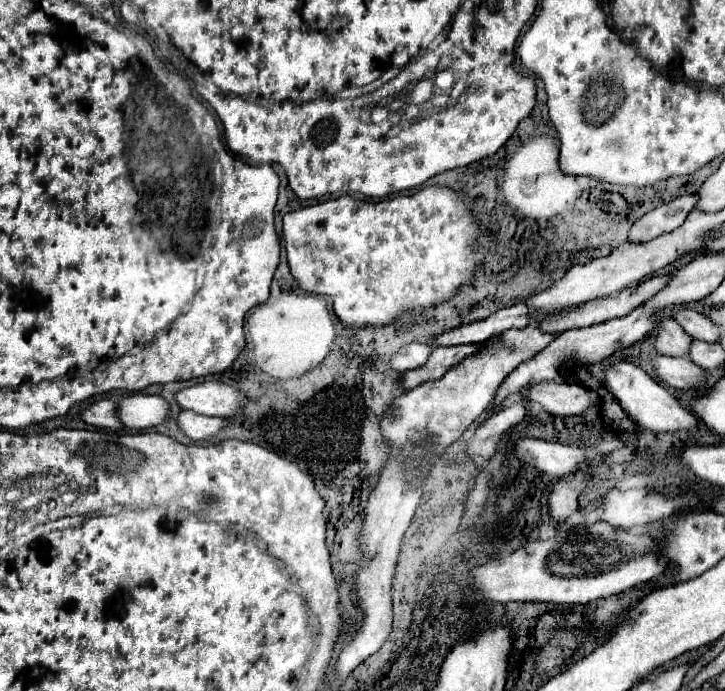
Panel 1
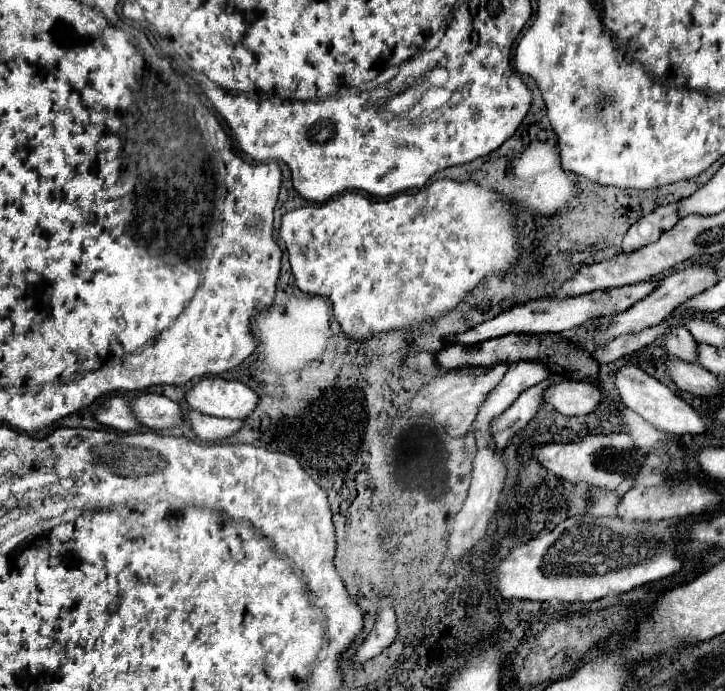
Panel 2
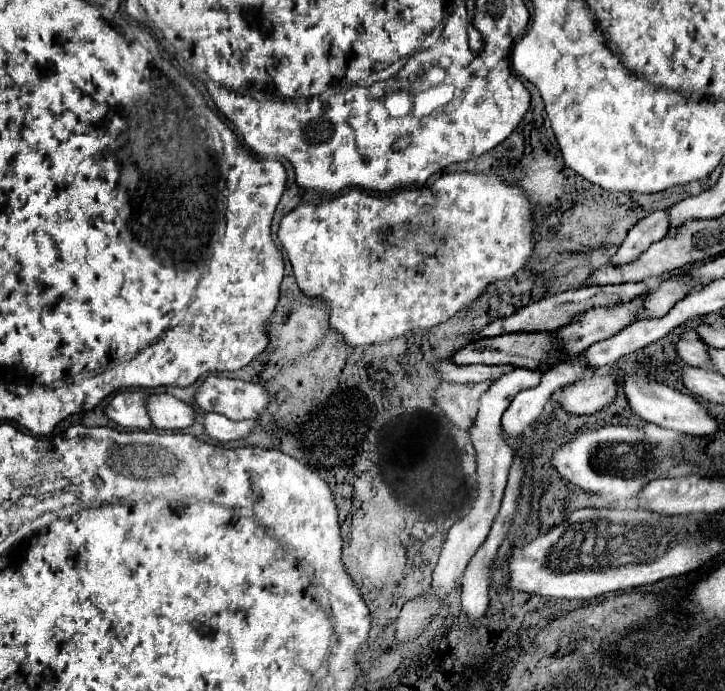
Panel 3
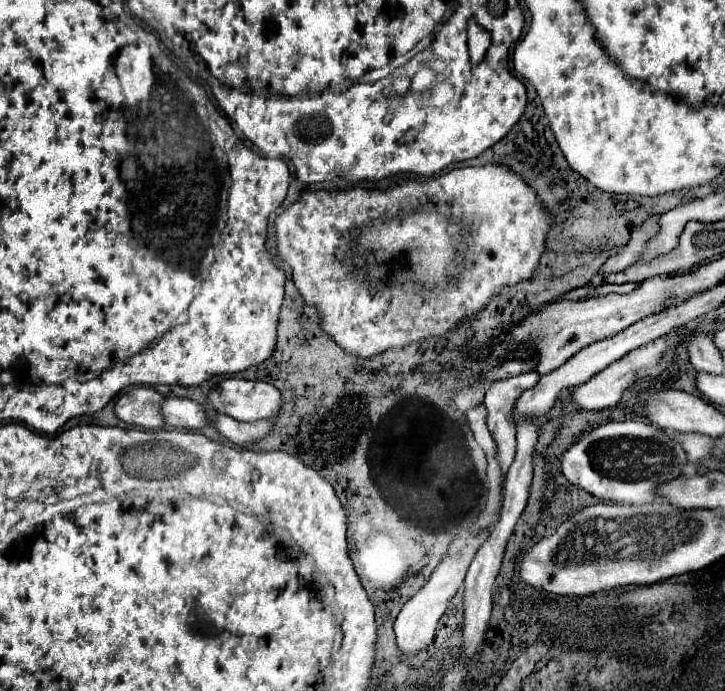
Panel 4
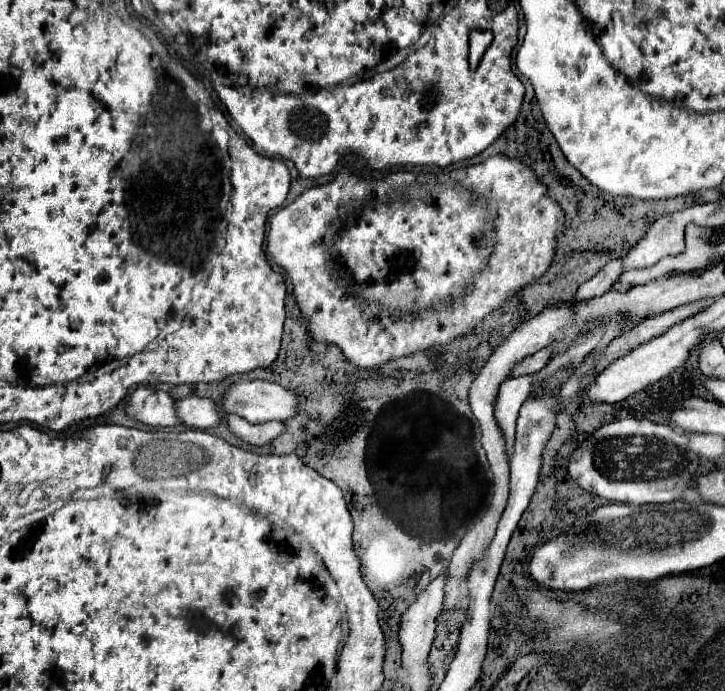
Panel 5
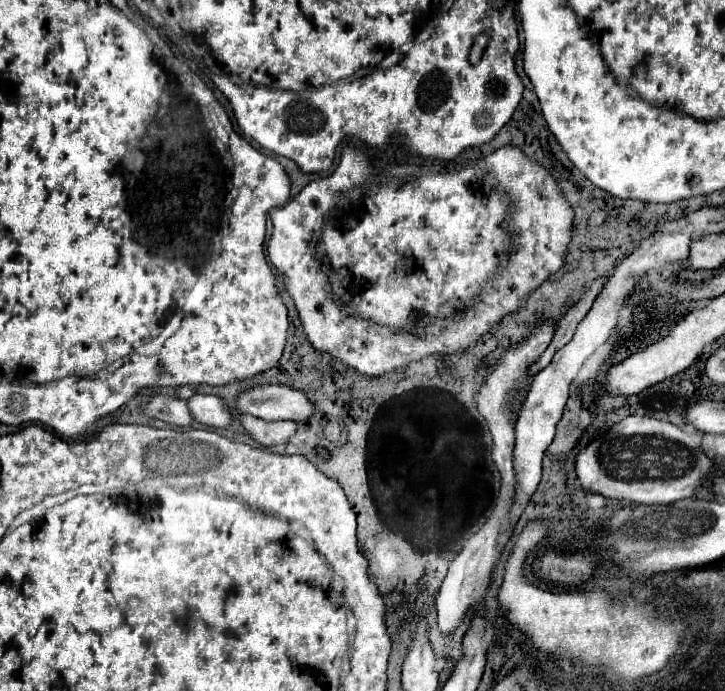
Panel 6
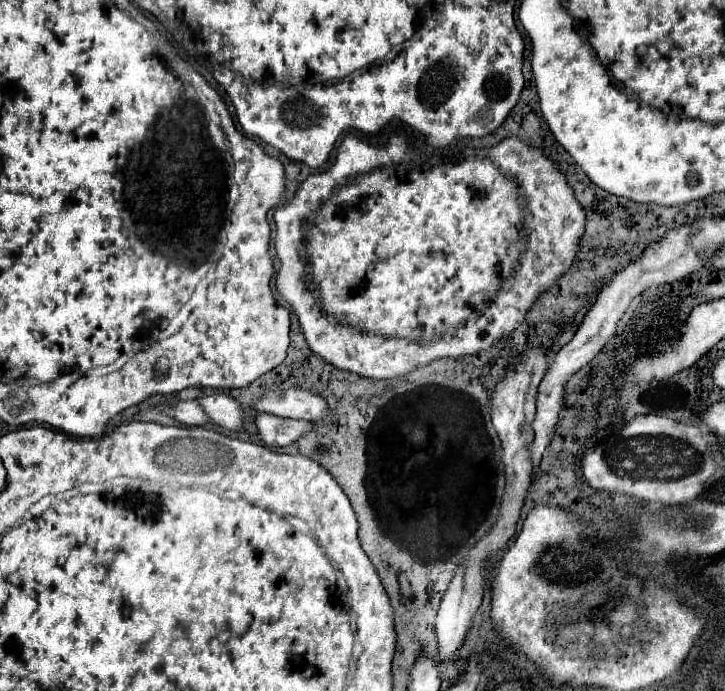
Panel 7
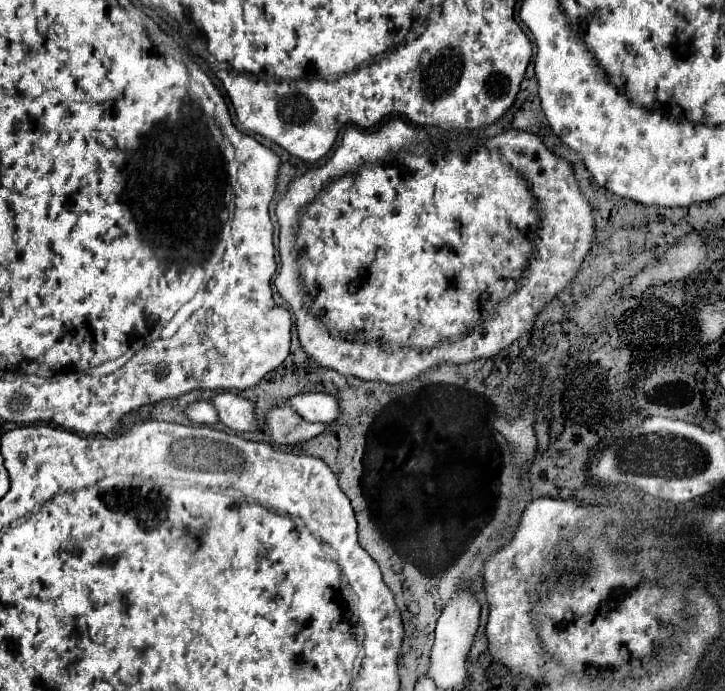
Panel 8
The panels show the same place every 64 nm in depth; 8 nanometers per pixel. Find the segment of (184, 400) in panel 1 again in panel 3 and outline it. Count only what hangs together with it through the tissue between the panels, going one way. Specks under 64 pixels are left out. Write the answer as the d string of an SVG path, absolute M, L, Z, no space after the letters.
M210 374L200 384L194 406L200 412L216 412L230 420L248 420L262 414L268 406L268 394L260 384Z

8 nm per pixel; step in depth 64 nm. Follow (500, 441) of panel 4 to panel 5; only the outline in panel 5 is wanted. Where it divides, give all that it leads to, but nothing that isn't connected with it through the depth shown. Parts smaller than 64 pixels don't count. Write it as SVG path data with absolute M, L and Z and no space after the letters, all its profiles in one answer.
M534 374L508 378L500 384L498 394L494 398L494 420L504 434L508 456L512 454L514 448L514 428L516 428L518 410L520 404L524 404L528 394L532 392L532 382L534 382Z

